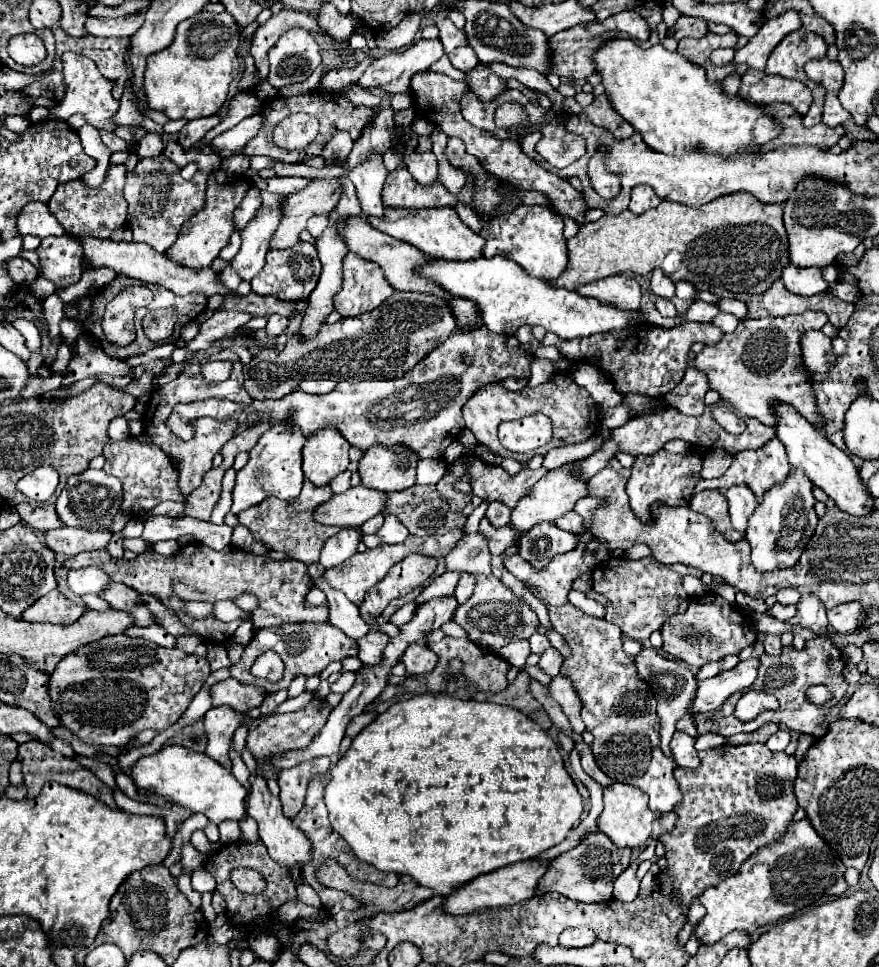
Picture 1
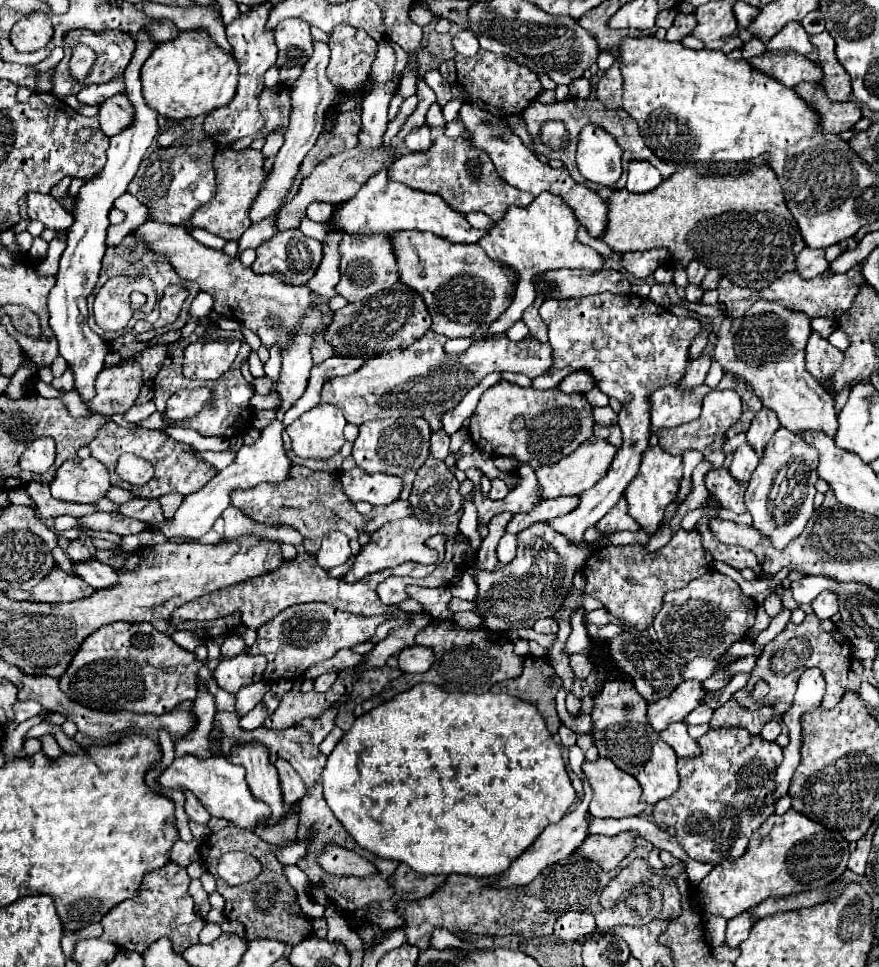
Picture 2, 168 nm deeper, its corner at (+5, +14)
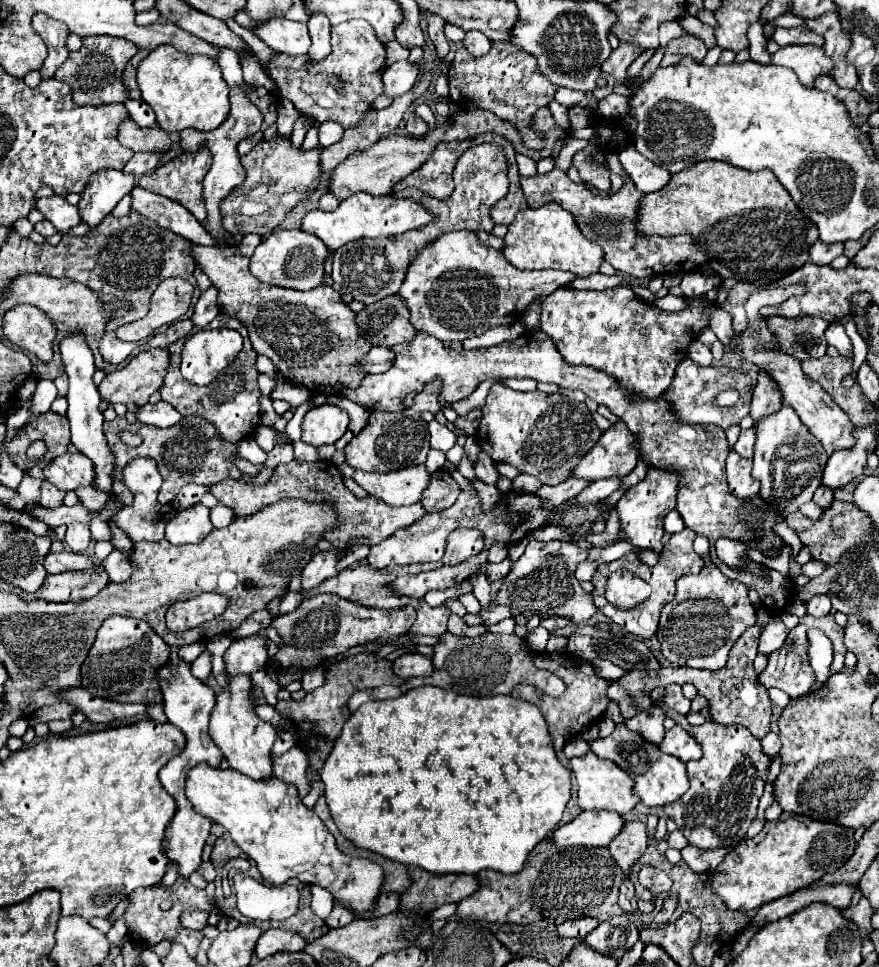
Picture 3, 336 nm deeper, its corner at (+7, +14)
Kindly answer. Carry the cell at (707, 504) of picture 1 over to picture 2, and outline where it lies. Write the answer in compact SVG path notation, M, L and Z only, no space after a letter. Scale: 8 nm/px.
M716 468L710 470L706 474L706 488L710 492L710 496L714 500L718 500L718 504L722 508L728 508L736 514L744 514L746 506L744 506L744 490L746 486L738 486L738 482L734 482L734 478L730 478L728 468Z

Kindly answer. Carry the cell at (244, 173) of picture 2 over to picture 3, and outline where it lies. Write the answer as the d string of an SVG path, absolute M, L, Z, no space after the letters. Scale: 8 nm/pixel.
M276 134L272 140L260 140L240 158L242 166L246 168L246 180L222 202L220 210L224 216L224 228L230 234L254 232L260 236L266 236L278 228L298 202L308 200L316 192L318 176L322 174L320 154L320 146L312 150L294 148L290 140L282 138L280 134Z

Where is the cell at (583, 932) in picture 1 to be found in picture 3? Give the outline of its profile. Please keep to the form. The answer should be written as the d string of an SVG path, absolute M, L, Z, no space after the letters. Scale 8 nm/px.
M578 918L578 920L566 920L558 924L558 934L564 934L568 938L584 940L586 934L590 934L598 926L596 918Z

